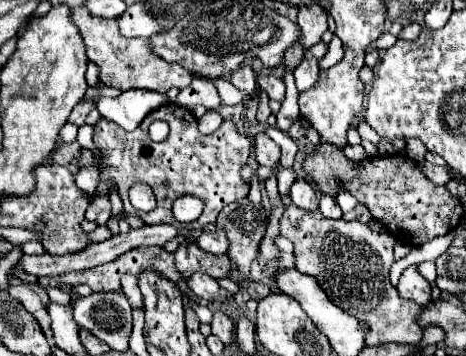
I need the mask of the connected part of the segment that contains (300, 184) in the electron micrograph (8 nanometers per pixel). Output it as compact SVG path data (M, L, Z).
M297 179L293 185L291 185L291 199L297 207L305 209L305 211L315 211L317 205L319 205L319 199L317 199L317 193L315 193L315 187L307 181L307 179Z

